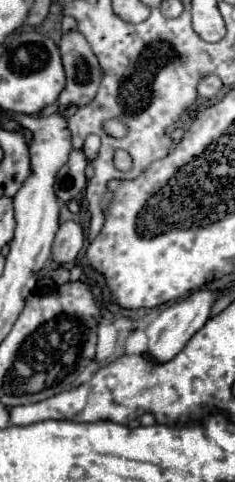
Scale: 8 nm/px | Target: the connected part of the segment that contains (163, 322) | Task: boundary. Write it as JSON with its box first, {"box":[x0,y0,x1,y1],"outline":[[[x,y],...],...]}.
{"box":[145,291,217,363],"outline":[[[195,291],[193,295],[189,295],[187,299],[181,299],[173,305],[169,305],[155,321],[149,323],[149,327],[145,329],[145,335],[149,337],[149,345],[147,345],[147,351],[145,351],[145,357],[151,361],[151,363],[167,363],[171,361],[185,345],[187,341],[207,323],[209,319],[209,311],[215,303],[217,295],[215,291]]]}

